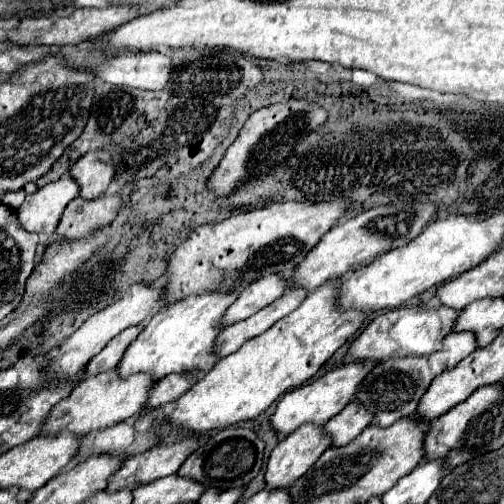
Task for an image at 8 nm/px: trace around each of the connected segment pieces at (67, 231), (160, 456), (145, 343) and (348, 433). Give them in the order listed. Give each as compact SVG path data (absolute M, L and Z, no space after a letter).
M105 196L97 200L71 200L59 220L57 232L49 238L47 244L55 244L57 240L89 238L93 232L97 232L97 228L103 228L113 222L119 212L119 206L119 196Z
M191 436L187 440L173 442L173 444L161 444L161 446L155 446L151 450L147 450L147 452L131 456L109 478L107 490L115 492L115 490L121 490L125 486L149 484L153 480L165 478L165 476L177 472L177 468L181 468L181 464L199 446L201 446L201 440L197 436Z
M203 292L201 296L189 296L185 300L173 302L169 308L161 310L145 326L141 336L127 348L125 356L117 364L121 376L135 372L151 372L157 380L171 372L191 372L195 368L209 372L219 356L213 352L213 342L223 332L221 318L223 312L237 300L237 292Z
M347 404L341 414L333 416L329 424L325 424L325 432L333 440L333 446L345 446L353 438L361 434L365 426L369 426L373 420L373 412L365 412L361 404Z

